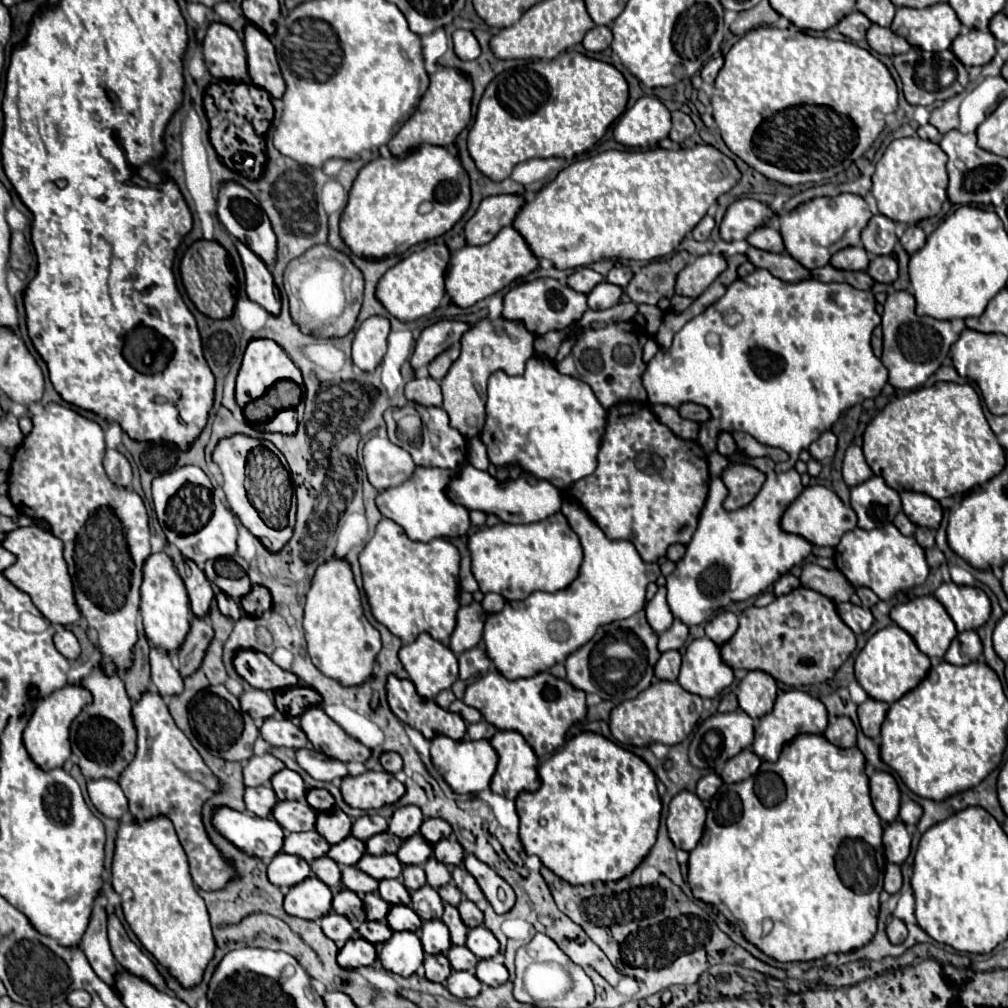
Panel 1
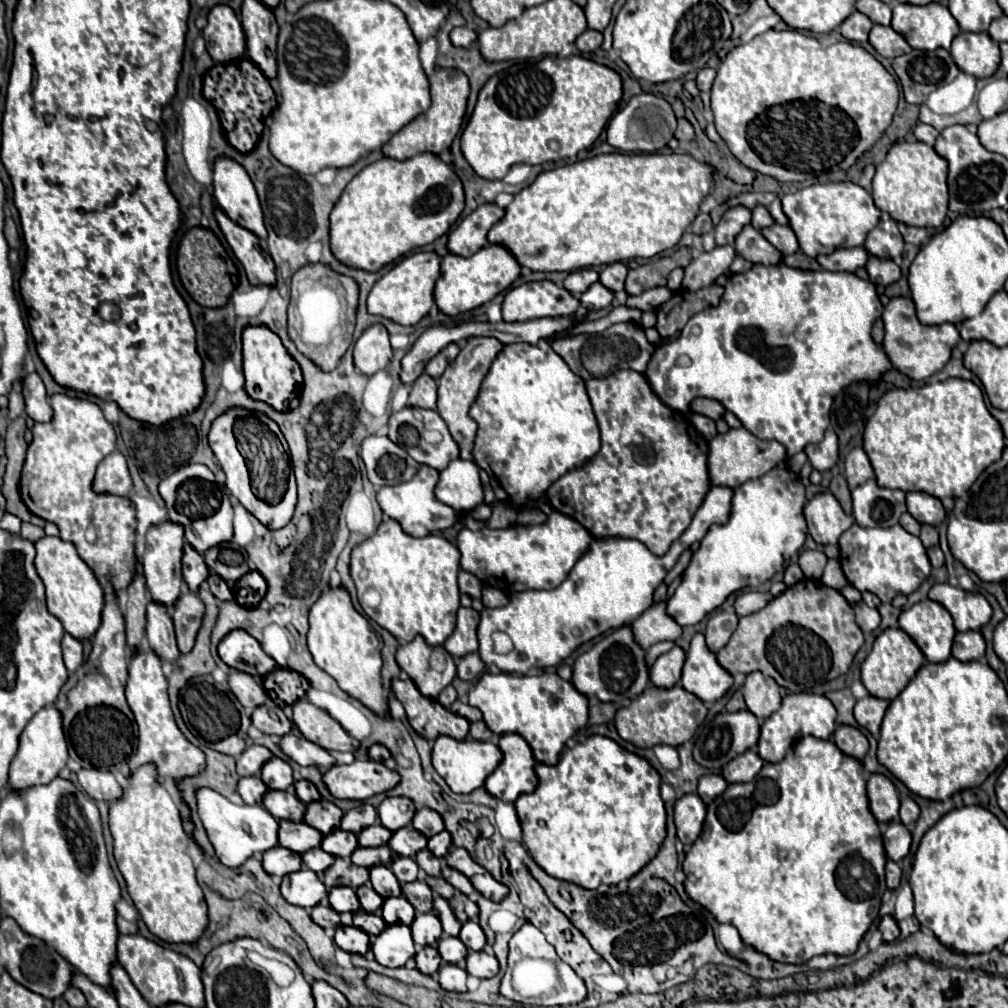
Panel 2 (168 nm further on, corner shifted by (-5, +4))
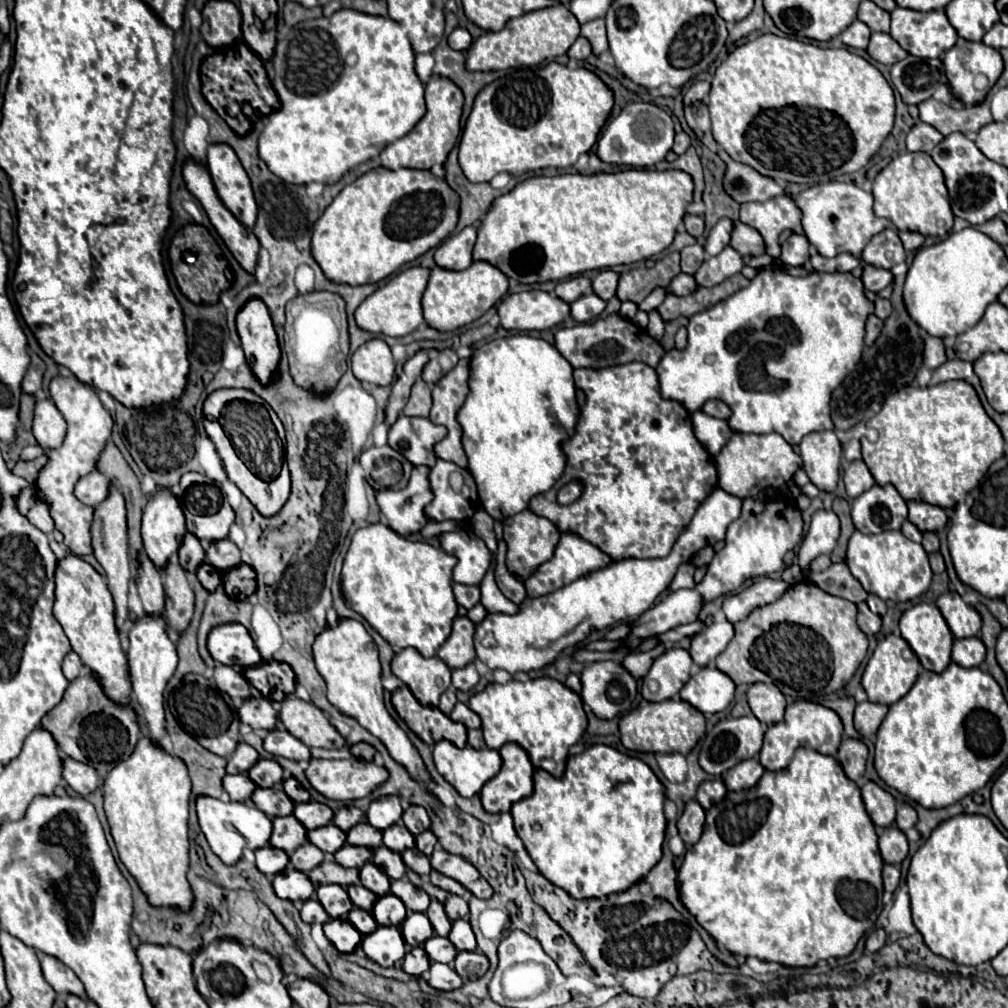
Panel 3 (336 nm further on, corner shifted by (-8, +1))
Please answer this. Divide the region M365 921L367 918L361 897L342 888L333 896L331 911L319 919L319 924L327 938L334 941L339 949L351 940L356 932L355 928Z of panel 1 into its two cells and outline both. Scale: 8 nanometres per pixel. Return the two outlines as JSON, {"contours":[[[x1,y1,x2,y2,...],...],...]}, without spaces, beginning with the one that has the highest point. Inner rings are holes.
{"contours":[[[342,888,338,894,333,896,331,911,346,916,354,929,358,928,362,922,367,921,361,897,347,889]],[[334,911,322,916,322,919,319,919,319,924,327,938,334,941,338,949,343,948,344,944,351,940,354,932,356,932,346,916,341,916,341,914]]]}

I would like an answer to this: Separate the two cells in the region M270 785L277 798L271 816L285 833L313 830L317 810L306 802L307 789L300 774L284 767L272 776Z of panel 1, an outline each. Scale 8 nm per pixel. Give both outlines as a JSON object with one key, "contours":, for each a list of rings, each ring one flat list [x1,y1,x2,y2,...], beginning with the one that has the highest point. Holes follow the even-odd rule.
{"contours":[[[284,767,271,778,271,788,276,794,277,801,298,800,306,801,305,783,300,774]],[[277,801,271,816,280,824,285,833,307,832,313,830,317,810,312,809,306,801]]]}

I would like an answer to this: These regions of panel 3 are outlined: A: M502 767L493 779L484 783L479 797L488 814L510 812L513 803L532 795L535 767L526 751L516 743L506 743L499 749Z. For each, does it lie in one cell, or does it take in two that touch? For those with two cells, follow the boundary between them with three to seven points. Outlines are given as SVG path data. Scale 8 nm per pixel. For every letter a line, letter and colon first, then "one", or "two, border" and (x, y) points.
A: one

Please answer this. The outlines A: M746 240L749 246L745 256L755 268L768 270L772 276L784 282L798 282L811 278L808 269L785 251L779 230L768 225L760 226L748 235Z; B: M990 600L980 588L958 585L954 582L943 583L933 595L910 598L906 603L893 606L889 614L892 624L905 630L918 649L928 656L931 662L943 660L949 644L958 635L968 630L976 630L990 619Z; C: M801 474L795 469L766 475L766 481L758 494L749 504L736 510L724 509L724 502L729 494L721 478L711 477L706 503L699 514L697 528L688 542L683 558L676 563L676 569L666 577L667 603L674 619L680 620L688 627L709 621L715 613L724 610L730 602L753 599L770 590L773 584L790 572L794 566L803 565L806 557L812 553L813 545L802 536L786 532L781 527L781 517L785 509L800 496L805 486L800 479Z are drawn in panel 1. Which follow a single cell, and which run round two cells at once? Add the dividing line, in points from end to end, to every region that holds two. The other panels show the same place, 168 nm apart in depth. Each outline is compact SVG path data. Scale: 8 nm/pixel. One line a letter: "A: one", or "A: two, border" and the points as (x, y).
A: two, border (749, 246), (758, 247), (765, 251), (785, 252)
B: two, border (933, 595), (944, 608), (958, 632)
C: one

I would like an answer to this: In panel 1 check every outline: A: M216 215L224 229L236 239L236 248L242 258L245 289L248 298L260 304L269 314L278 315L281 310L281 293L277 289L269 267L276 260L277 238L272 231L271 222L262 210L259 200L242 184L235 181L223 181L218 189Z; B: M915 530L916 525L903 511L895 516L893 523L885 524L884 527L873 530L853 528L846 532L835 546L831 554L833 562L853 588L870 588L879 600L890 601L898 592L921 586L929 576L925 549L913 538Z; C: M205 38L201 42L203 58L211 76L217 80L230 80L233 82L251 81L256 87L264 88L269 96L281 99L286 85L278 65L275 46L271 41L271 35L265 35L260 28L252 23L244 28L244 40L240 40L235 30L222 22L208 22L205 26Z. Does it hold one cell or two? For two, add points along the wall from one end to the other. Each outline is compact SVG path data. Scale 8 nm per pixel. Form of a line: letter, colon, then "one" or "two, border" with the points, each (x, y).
A: two, border (236, 239), (243, 241), (268, 267)
B: two, border (893, 523), (905, 535), (913, 536)
C: two, border (243, 40), (246, 52), (247, 74), (250, 79)

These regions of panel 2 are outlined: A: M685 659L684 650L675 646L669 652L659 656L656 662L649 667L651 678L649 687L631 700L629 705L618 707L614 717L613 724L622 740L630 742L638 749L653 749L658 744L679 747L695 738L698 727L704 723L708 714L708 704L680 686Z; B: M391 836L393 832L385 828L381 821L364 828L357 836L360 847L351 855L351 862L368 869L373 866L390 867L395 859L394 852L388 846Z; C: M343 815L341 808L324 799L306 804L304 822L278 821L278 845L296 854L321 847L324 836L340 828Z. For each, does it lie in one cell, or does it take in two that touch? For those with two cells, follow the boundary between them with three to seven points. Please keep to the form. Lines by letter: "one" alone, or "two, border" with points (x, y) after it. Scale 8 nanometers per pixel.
A: two, border (651, 684), (661, 687), (679, 684)
B: two, border (387, 845), (373, 847), (360, 847)
C: two, border (304, 823), (312, 825), (323, 837)

